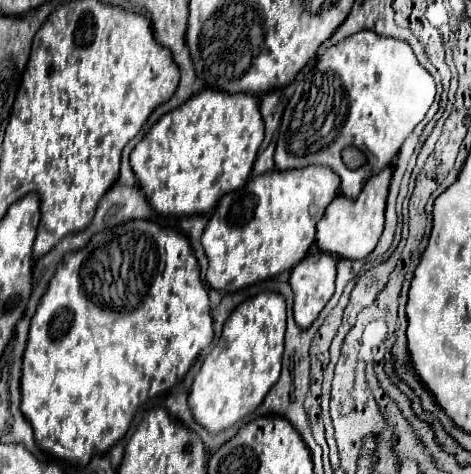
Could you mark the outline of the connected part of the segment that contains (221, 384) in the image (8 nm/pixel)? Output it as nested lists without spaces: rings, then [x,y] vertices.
[[[263,292],[237,306],[223,326],[215,348],[203,360],[189,390],[189,408],[207,432],[223,432],[251,414],[279,380],[285,336],[285,298]]]

